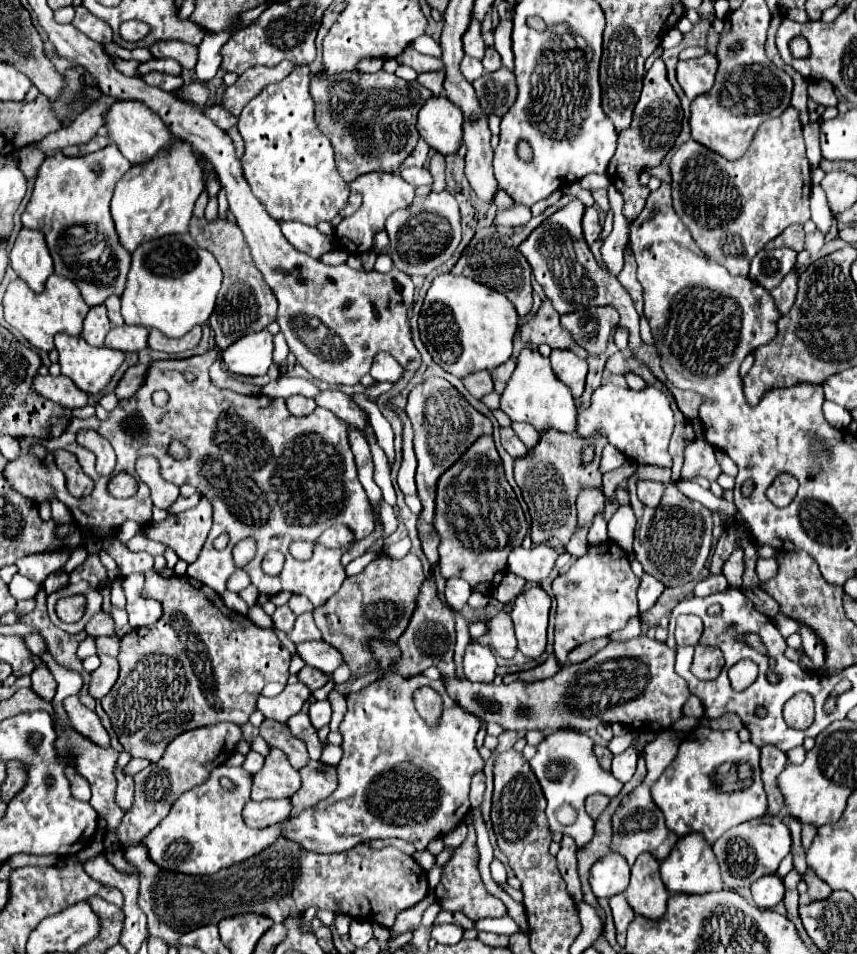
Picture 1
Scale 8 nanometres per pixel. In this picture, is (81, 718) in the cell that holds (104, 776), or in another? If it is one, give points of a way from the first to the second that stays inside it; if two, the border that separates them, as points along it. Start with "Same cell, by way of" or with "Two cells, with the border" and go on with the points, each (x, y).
Two cells, with the border (72, 728), (74, 728), (74, 730), (79, 731), (79, 733), (82, 733), (86, 738), (91, 739), (91, 741), (94, 741), (98, 746), (111, 746)

